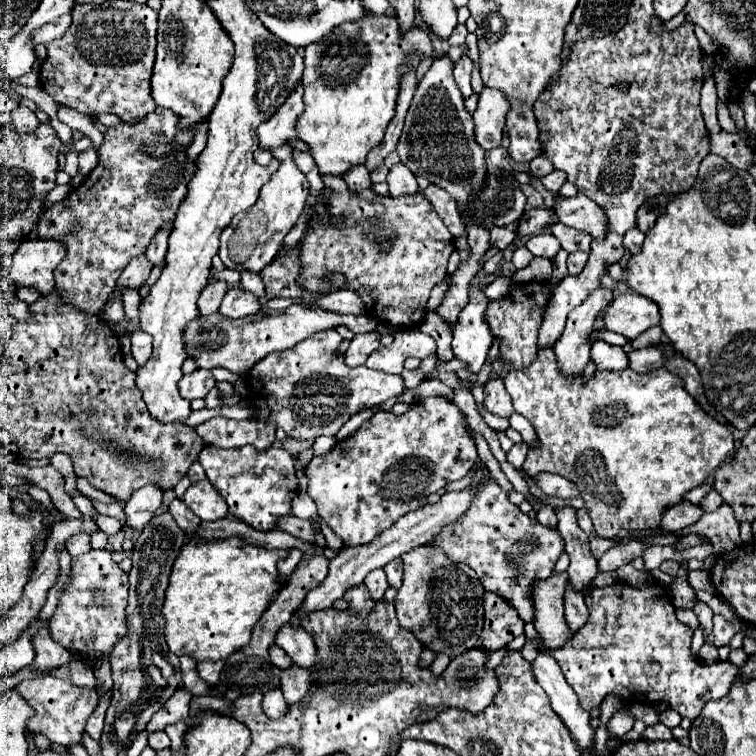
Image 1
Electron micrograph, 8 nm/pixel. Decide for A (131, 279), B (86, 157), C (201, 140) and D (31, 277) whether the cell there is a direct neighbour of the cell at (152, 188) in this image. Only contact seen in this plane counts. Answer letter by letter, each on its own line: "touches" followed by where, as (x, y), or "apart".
A: touches (126, 265)
B: touches (95, 166)
C: touches (194, 136)
D: touches (61, 260)

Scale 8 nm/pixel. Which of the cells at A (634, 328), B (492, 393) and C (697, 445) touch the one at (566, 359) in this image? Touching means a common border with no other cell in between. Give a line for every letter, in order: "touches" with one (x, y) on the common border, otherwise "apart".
A: touches (610, 303)
B: apart
C: touches (559, 366)

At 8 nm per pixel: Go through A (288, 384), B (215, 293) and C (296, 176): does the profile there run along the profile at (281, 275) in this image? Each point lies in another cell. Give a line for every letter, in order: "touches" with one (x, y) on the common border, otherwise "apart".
A: apart
B: apart
C: touches (271, 262)

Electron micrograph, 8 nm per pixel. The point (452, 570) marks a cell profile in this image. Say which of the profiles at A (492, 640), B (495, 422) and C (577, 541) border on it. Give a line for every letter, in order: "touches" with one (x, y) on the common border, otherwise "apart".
A: touches (483, 620)
B: apart
C: apart

